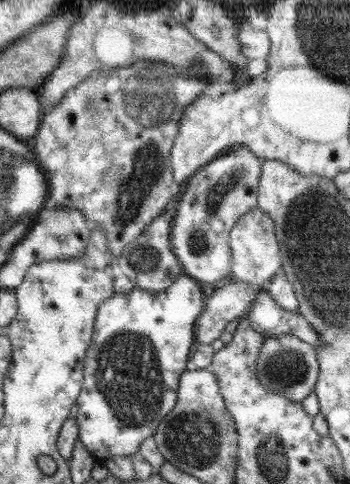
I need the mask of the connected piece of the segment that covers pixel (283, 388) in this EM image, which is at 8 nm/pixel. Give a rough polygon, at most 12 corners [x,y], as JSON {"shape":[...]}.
{"shape":[[292,334],[265,338],[256,379],[296,404],[313,393],[317,350]]}

